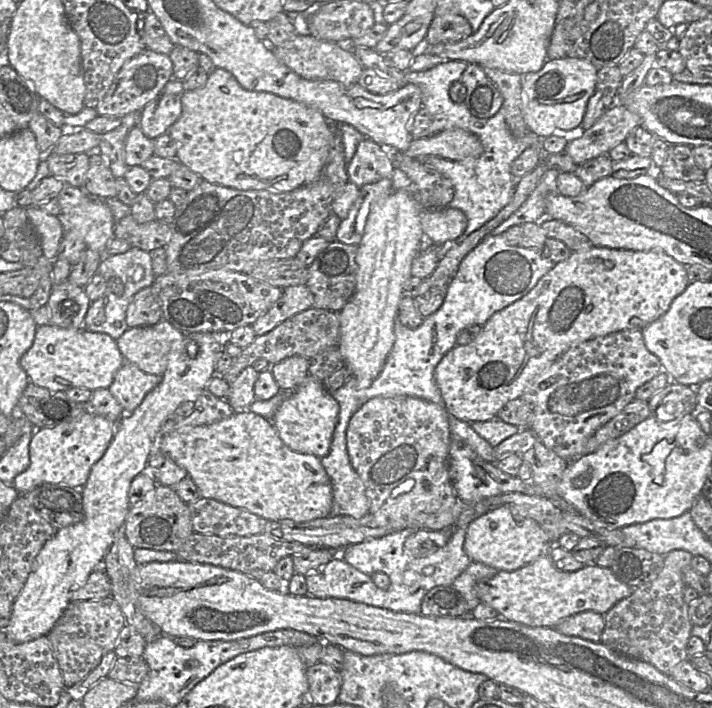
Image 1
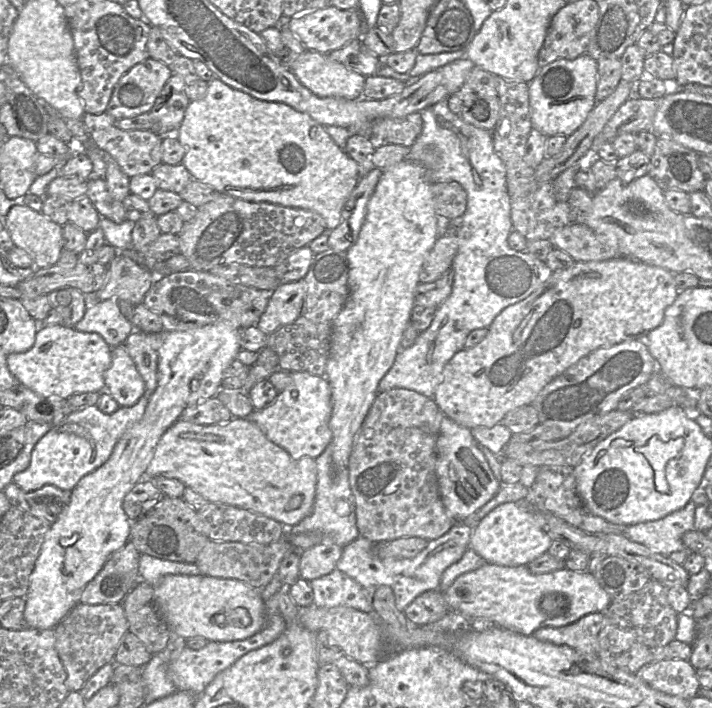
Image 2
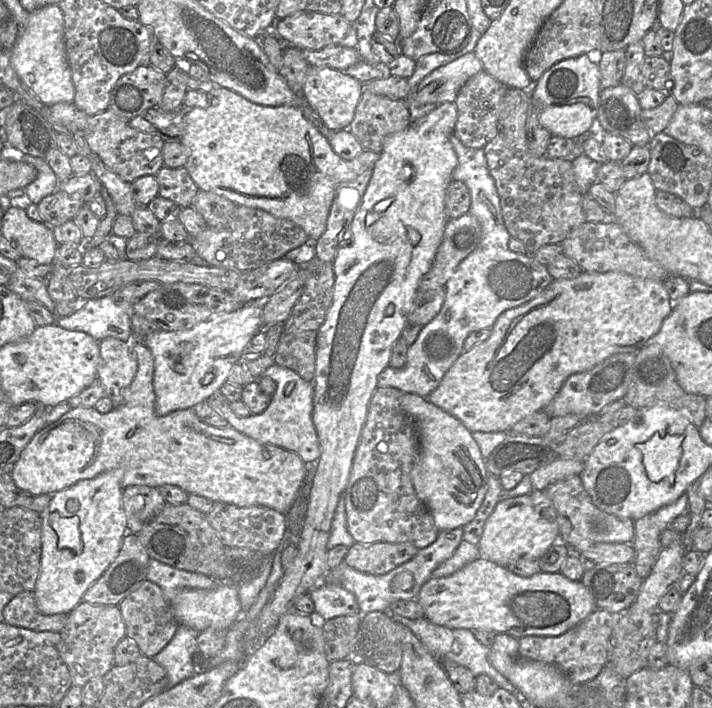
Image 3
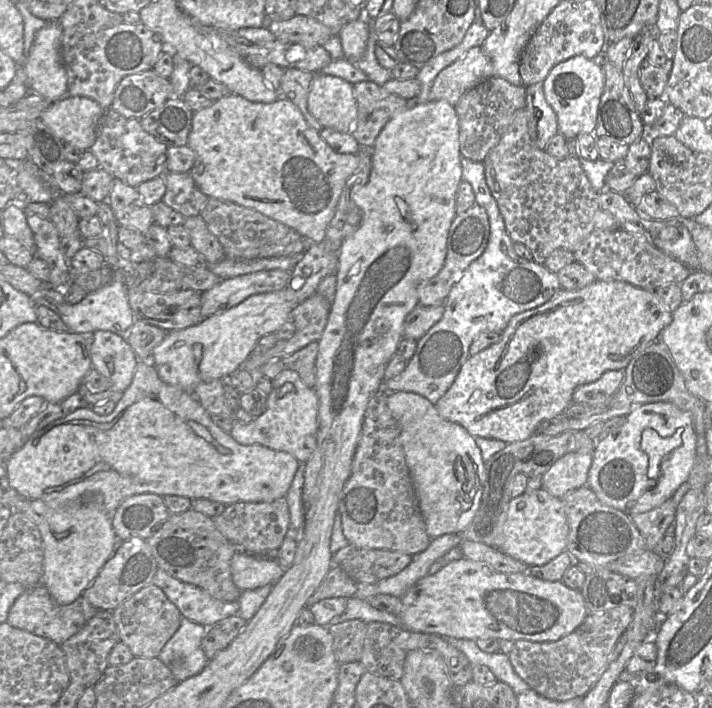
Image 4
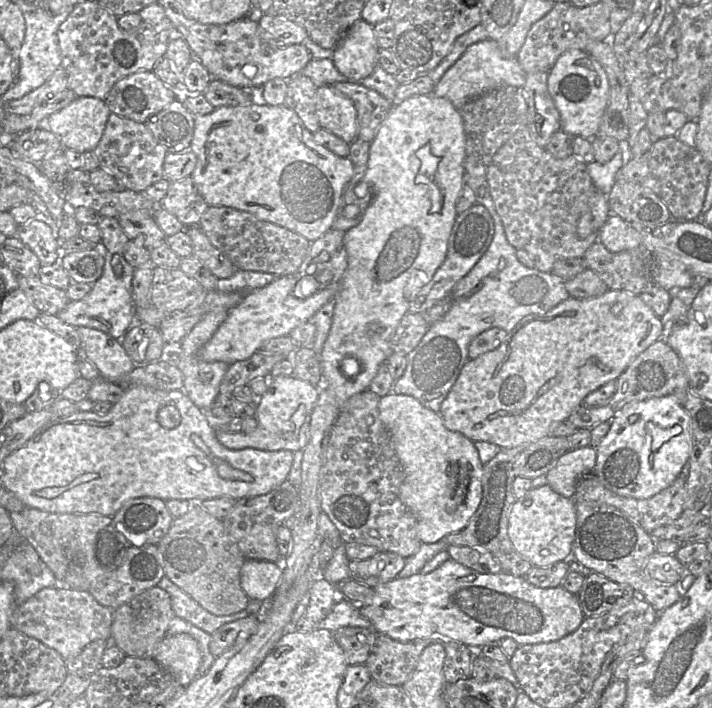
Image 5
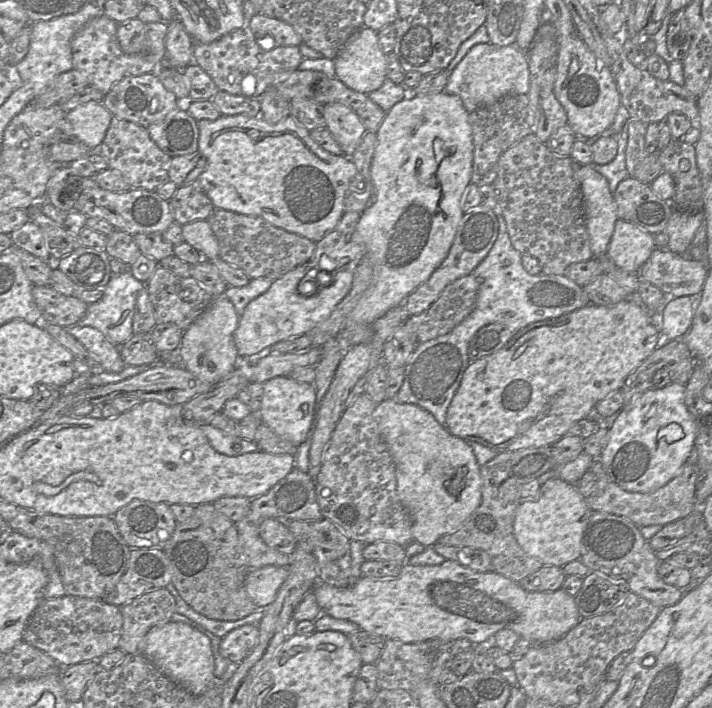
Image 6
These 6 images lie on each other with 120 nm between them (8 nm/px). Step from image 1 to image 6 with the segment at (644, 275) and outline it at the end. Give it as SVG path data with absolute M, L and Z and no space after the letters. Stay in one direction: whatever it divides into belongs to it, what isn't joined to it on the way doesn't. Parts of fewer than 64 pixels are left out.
M638 295L637 299L625 299L612 306L588 304L583 308L558 318L534 322L523 328L527 328L527 333L518 338L517 341L511 341L510 339L502 349L475 362L471 362L466 368L460 385L446 413L445 426L453 436L466 441L480 443L498 453L517 451L525 448L551 446L567 435L568 430L575 422L583 418L592 417L595 406L599 401L622 388L626 378L657 348L660 335L652 323L651 312L647 311L638 301Z

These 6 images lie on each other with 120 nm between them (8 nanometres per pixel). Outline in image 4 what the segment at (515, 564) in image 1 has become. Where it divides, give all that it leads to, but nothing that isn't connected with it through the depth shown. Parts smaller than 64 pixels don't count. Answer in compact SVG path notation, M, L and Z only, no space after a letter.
M544 488L511 498L503 526L500 550L528 567L541 566L566 550L569 525L563 502Z

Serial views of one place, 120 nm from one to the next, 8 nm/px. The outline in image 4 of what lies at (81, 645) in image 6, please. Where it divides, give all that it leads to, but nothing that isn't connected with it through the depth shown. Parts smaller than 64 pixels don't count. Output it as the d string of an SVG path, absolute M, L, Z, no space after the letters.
M38 585L26 590L12 605L7 622L13 627L28 631L62 645L76 634L97 612L83 596L68 605L59 605L51 597L47 588Z

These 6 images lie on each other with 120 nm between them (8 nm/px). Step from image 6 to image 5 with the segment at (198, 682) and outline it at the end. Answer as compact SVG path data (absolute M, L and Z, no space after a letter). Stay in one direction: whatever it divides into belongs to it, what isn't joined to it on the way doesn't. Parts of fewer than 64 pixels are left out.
M186 633L166 635L157 644L152 658L169 671L182 687L197 678L202 663L197 641Z

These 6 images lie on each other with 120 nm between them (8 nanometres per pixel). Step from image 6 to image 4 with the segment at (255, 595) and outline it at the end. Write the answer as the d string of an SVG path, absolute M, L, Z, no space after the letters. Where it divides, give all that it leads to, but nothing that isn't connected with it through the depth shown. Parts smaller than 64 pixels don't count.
M237 551L231 560L232 579L241 591L273 585L281 578L284 570L277 559L242 551Z

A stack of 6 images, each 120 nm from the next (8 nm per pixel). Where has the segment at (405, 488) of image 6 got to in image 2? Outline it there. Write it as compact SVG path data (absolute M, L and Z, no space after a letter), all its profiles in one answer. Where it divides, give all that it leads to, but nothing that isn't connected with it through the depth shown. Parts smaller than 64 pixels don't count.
M447 416L436 441L436 475L442 503L456 523L483 507L501 488L471 430Z

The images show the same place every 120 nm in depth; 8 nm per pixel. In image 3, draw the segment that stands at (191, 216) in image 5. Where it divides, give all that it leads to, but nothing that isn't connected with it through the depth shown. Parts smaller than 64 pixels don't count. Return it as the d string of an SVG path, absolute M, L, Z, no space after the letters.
M163 167L155 175L161 197L169 199L181 208L191 206L191 201L198 192L198 187L191 179L185 167Z

